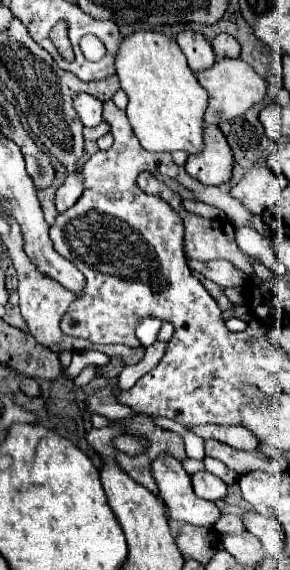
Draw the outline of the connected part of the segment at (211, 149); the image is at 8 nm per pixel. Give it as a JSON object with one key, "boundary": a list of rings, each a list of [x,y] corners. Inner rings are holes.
{"boundary":[[[217,126],[205,128],[205,150],[199,156],[189,156],[185,170],[207,186],[221,186],[231,180],[233,152]]]}

